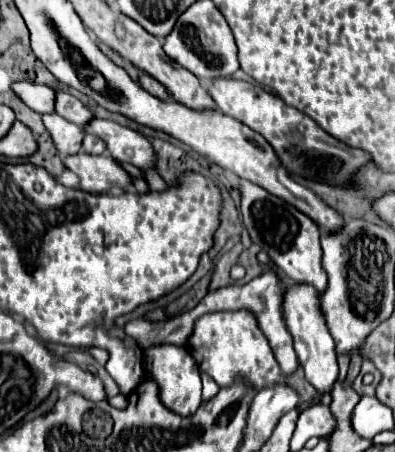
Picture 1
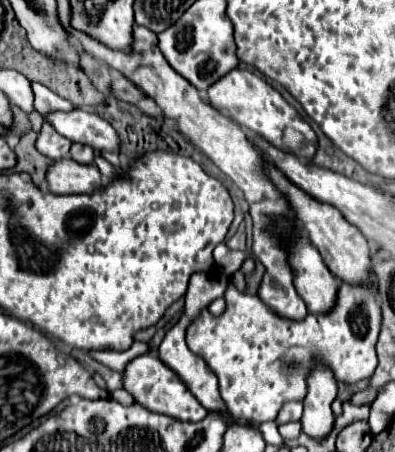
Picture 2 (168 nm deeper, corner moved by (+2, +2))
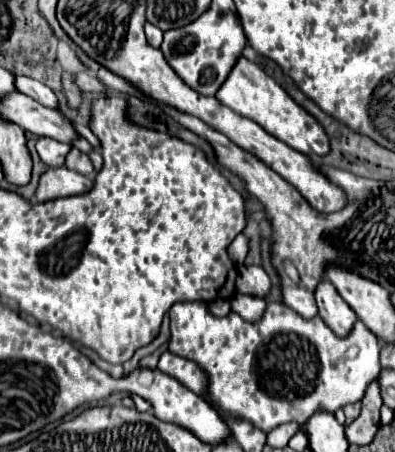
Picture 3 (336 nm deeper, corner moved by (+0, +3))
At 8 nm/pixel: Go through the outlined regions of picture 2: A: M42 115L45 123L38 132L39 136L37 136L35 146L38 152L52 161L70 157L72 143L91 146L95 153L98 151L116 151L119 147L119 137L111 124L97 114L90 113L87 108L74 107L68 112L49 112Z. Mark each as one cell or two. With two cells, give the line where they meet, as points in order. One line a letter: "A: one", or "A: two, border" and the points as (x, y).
A: two, border (45, 123), (48, 123), (72, 142)

